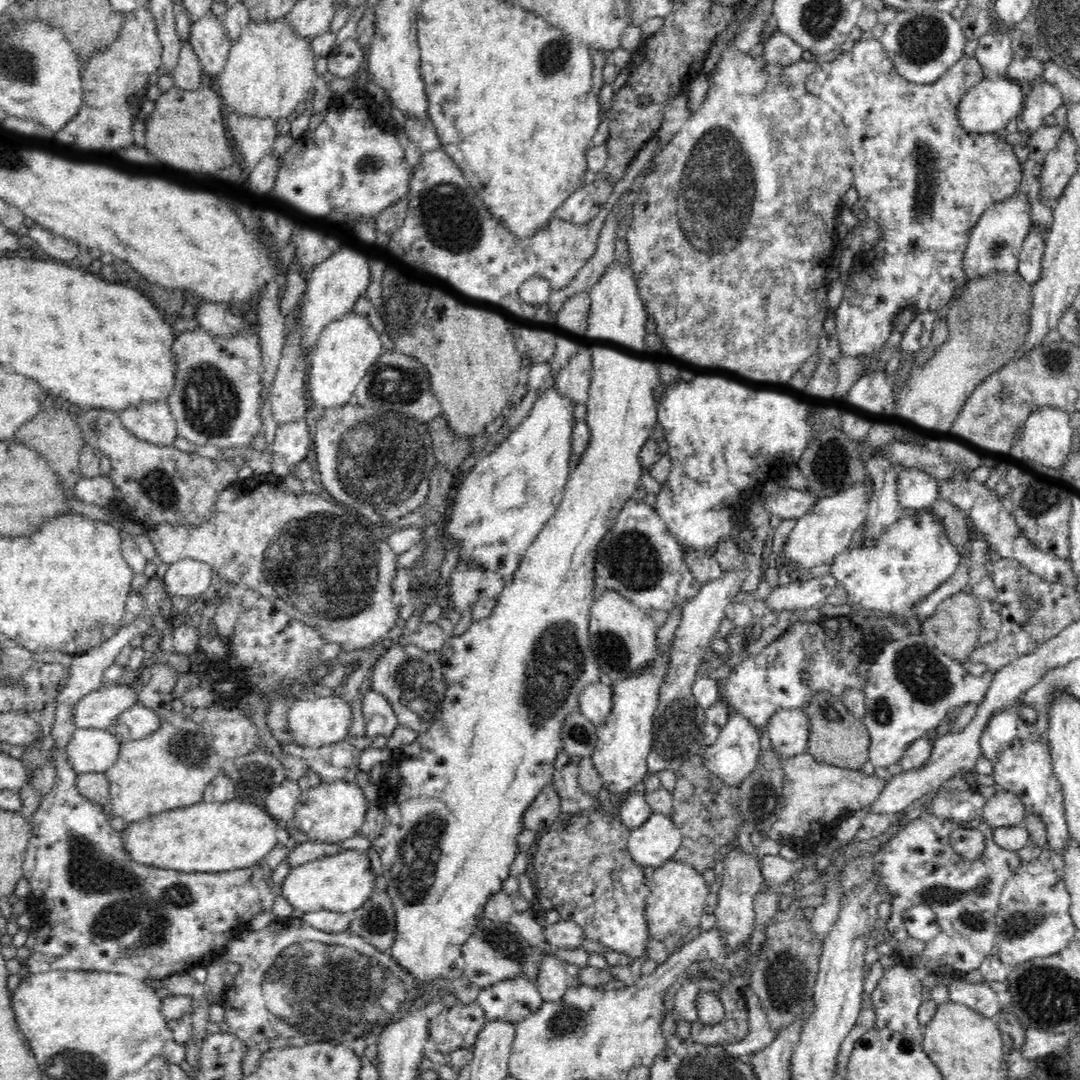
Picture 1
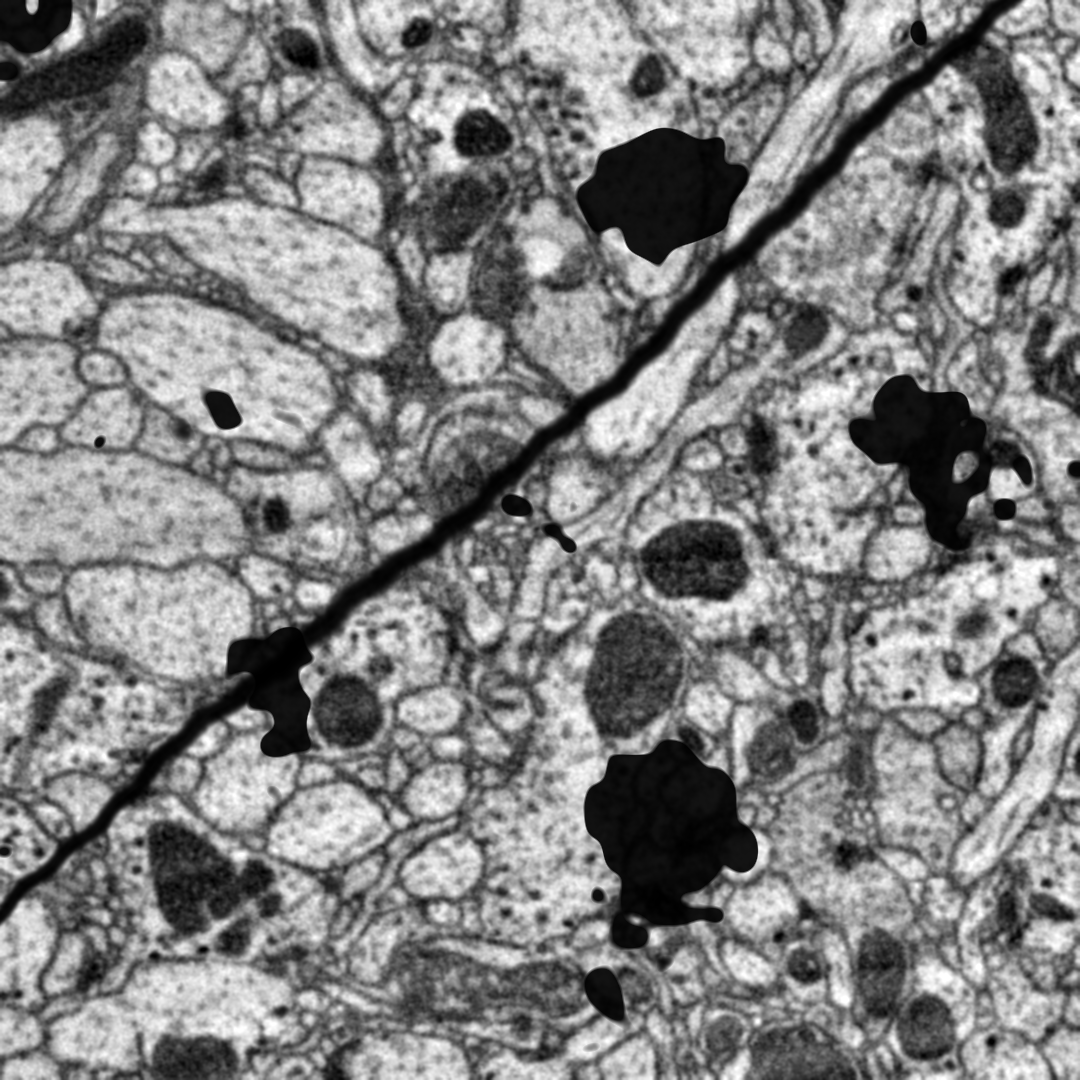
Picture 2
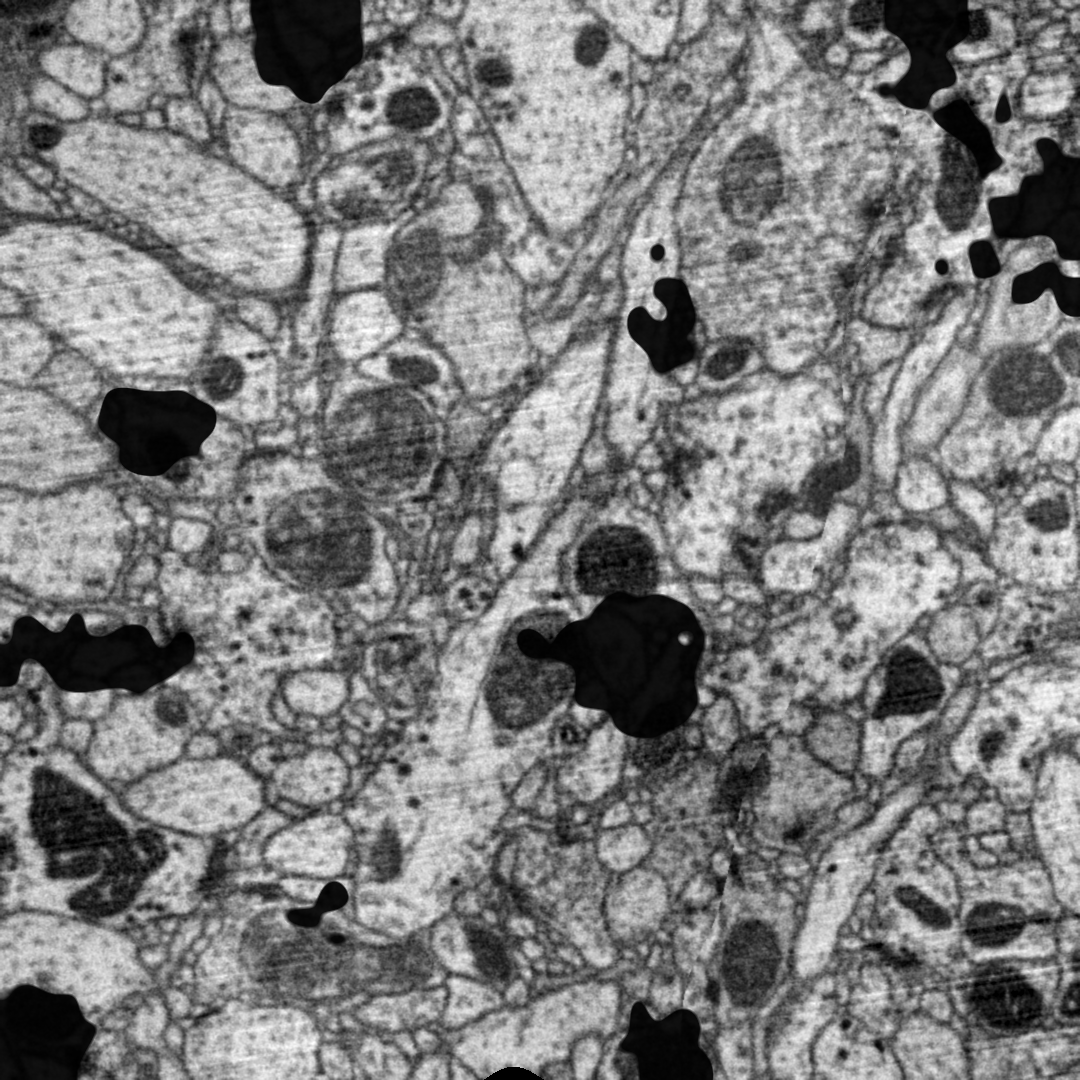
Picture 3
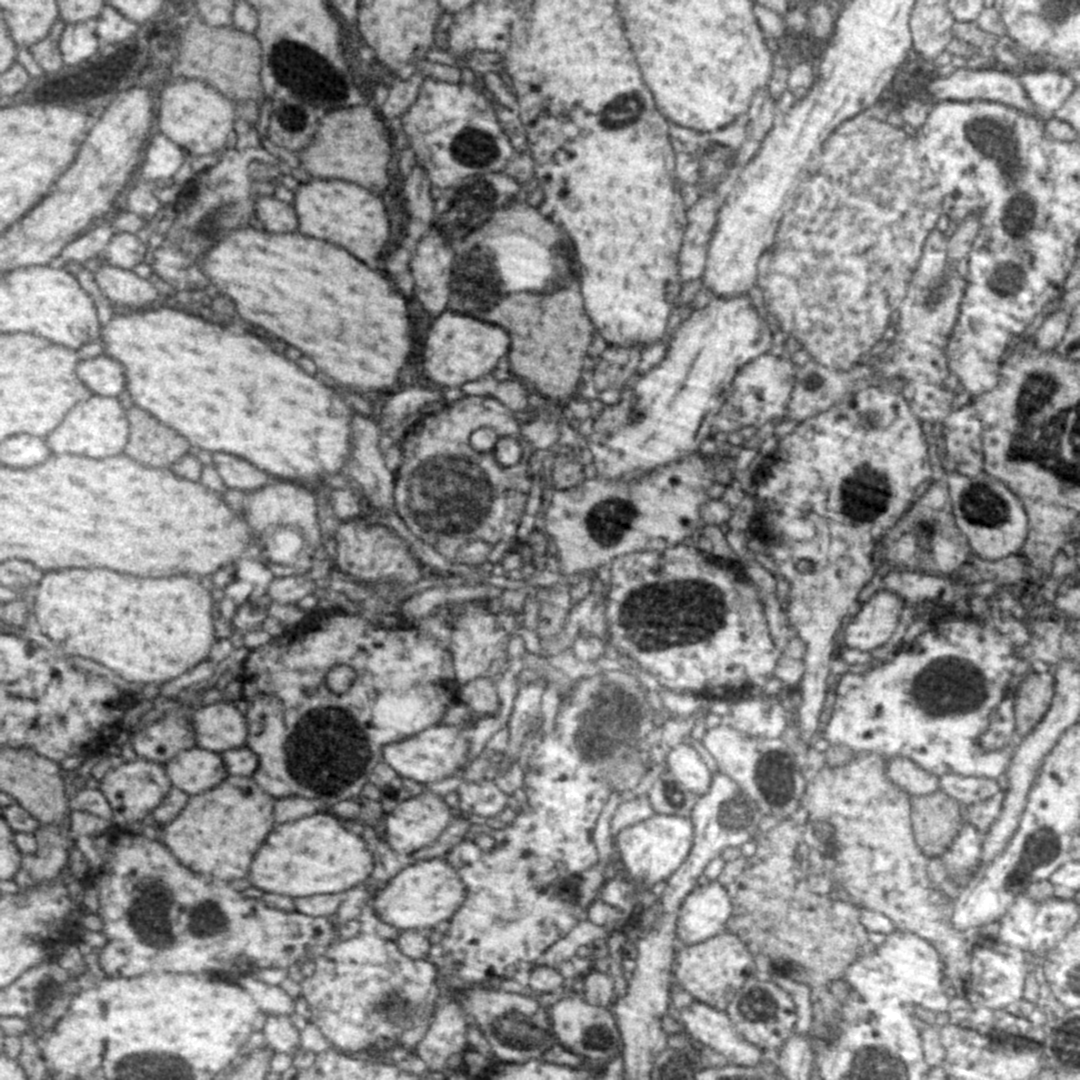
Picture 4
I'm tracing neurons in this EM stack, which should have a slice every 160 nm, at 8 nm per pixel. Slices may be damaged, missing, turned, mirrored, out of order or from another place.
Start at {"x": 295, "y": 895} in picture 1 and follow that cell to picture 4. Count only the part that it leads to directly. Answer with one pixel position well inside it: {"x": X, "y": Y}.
{"x": 431, "y": 891}

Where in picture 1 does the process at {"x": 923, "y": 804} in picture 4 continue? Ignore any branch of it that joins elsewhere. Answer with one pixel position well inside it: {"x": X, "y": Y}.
{"x": 838, "y": 738}

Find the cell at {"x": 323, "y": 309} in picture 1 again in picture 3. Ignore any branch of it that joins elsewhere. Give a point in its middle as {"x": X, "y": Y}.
{"x": 363, "y": 258}

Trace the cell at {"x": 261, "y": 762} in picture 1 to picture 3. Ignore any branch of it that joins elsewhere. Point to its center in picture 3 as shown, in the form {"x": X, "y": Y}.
{"x": 240, "y": 741}

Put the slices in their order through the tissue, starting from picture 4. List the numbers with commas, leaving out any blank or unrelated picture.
4, 2, 3, 1

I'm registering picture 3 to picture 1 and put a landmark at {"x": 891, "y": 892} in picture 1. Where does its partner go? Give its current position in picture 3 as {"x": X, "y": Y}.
{"x": 860, "y": 883}

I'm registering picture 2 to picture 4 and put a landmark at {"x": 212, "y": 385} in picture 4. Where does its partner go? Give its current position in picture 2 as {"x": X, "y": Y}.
{"x": 236, "y": 376}

